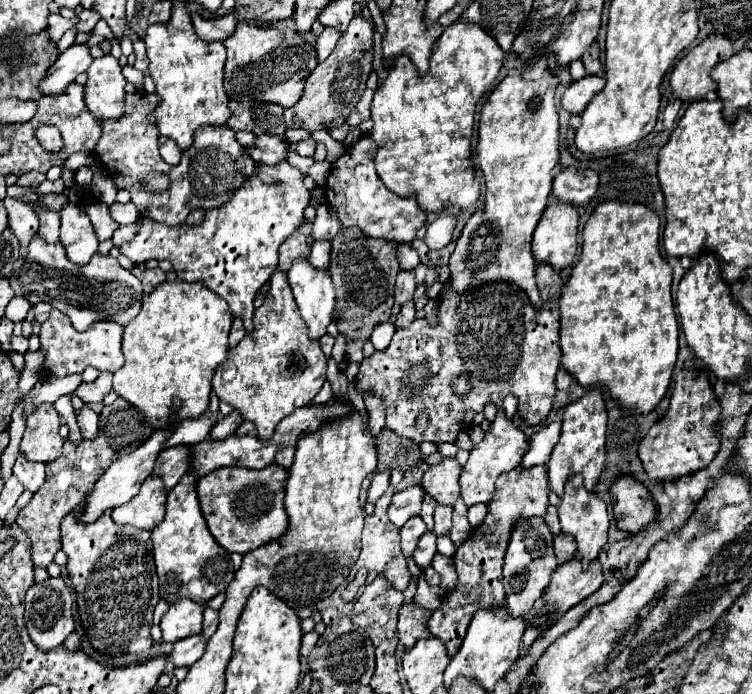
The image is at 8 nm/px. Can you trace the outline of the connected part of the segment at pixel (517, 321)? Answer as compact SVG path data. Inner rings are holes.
M490 281L474 291L470 295L456 293L450 285L444 285L438 297L438 325L430 327L426 319L416 319L410 327L396 329L394 339L386 351L376 351L372 357L366 357L360 365L358 373L358 387L370 391L380 397L386 405L386 427L394 433L400 433L414 443L432 441L432 443L454 443L456 435L460 431L466 431L474 419L476 413L484 409L488 401L492 401L498 409L502 409L502 401L506 395L514 395L518 399L518 415L530 423L538 425L548 419L548 413L552 409L552 401L556 395L554 377L560 367L560 313L558 309L534 309L524 289L520 289L514 283L506 281ZM488 355L490 367L480 363L480 357ZM460 375L466 375L472 381L472 391L464 399L456 397L452 391L452 381ZM426 411L428 415L428 427L424 431L416 429L416 417Z

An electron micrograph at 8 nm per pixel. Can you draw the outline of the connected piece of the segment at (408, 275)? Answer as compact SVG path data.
M400 271L396 277L396 289L394 289L396 305L404 305L406 301L410 301L414 295L414 289L416 289L414 271Z

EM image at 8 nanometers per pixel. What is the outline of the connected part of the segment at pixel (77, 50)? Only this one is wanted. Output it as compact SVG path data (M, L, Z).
M72 45L72 47L68 47L58 57L58 61L50 67L50 71L48 71L46 79L42 81L40 89L44 89L44 93L48 93L48 95L62 93L66 89L66 85L72 83L74 77L88 71L90 63L92 63L92 55L90 55L88 45Z

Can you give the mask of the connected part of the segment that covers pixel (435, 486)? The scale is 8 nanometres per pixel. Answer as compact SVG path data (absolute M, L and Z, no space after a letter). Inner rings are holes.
M444 457L442 463L428 467L422 479L422 487L440 505L454 505L460 497L460 473L460 463L454 457Z

